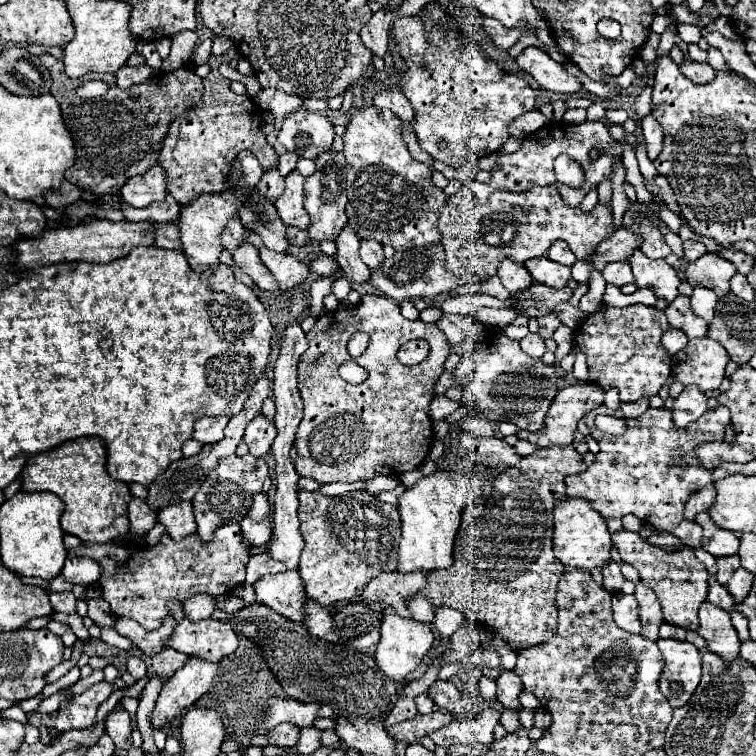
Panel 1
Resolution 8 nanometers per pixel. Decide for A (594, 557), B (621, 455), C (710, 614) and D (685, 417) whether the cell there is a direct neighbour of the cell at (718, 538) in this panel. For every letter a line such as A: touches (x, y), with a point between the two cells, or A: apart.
A: apart
B: touches (702, 531)
C: apart
D: apart

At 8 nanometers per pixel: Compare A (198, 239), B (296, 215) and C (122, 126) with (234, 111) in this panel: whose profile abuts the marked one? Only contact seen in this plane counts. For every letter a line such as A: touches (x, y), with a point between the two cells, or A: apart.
A: touches (203, 194)
B: apart
C: touches (178, 115)

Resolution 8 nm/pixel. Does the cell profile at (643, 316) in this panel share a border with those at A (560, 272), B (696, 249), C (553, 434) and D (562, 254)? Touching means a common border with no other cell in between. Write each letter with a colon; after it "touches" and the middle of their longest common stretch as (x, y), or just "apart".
A: apart
B: apart
C: touches (593, 383)
D: apart

